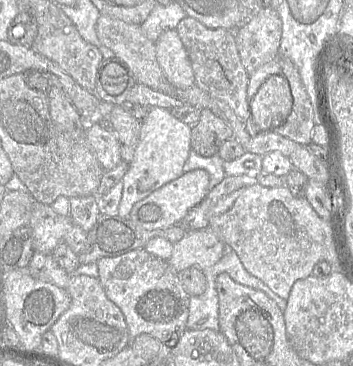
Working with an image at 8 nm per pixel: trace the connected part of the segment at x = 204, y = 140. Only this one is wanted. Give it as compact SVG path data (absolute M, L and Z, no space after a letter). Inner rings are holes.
M200 109L198 122L191 126L191 149L204 157L213 156L229 138L232 138L231 128L209 109Z

